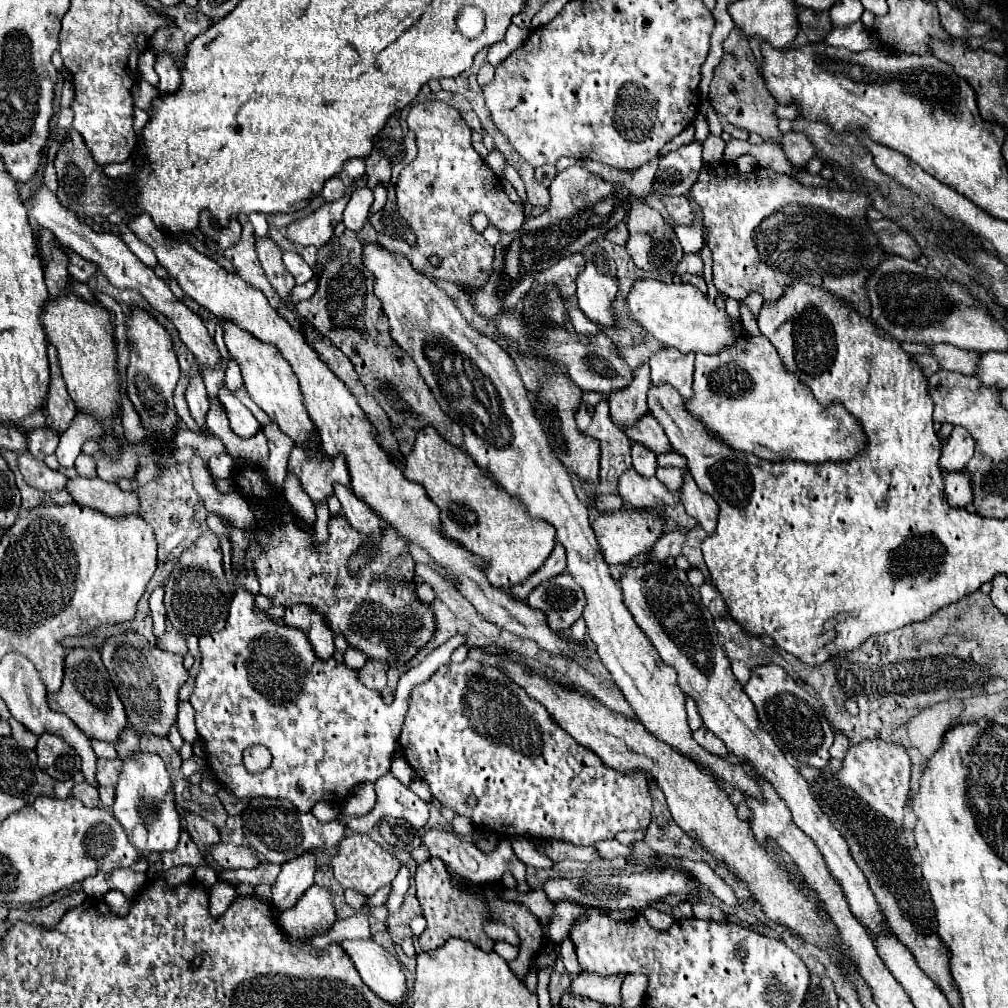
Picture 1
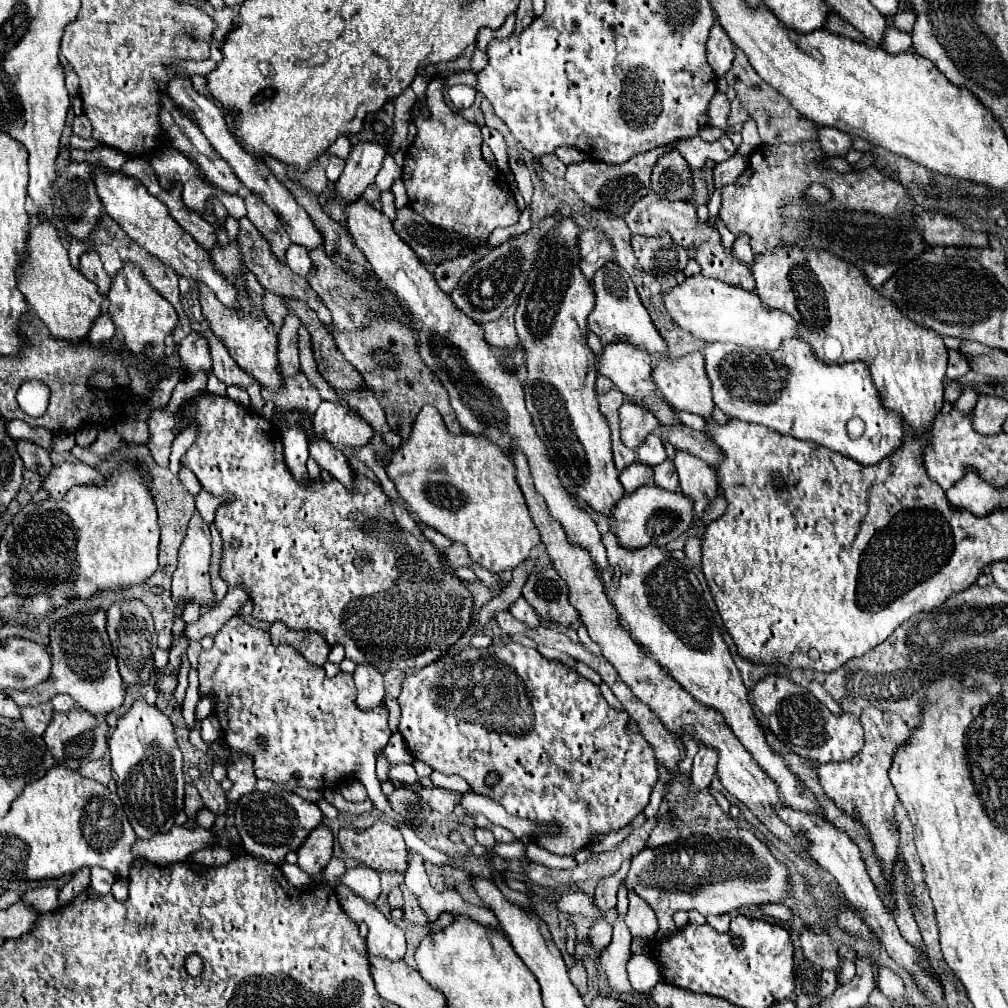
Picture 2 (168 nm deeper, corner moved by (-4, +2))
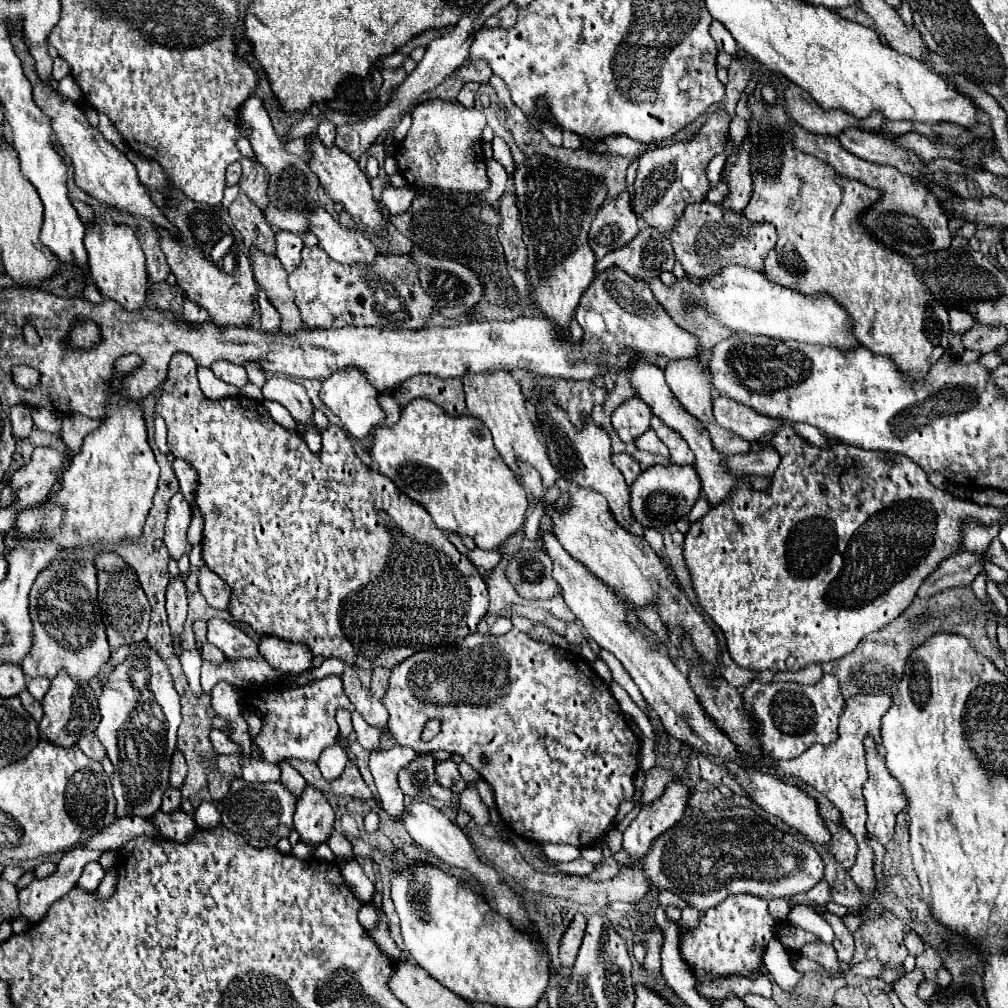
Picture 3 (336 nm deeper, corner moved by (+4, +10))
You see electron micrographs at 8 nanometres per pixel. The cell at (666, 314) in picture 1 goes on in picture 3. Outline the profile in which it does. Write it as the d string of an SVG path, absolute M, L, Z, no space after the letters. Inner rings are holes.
M723 267L719 273L715 273L709 279L693 279L701 293L703 293L703 303L705 303L705 311L719 321L721 325L725 325L727 329L739 333L739 335L765 335L765 337L773 337L773 339L781 339L781 341L801 341L801 343L819 343L819 345L833 345L833 347L841 347L841 349L851 349L857 347L859 343L855 341L855 337L851 337L849 333L849 315L845 315L845 309L839 309L839 305L829 299L829 297L819 297L819 299L807 299L801 293L795 293L791 289L785 289L781 285L775 285L771 281L767 281L767 277L759 271L753 269L745 269L745 267Z

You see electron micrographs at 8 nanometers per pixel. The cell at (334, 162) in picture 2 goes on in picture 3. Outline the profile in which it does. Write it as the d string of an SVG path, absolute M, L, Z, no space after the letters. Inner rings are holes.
M323 121L319 123L319 129L317 129L317 139L325 145L325 147L333 147L333 139L335 139L335 125L329 123L329 121Z

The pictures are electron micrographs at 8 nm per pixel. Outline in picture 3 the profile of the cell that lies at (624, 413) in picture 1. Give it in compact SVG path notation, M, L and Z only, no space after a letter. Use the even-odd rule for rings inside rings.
M631 397L623 401L611 415L611 423L623 443L633 443L641 433L649 429L653 413L645 401L639 397Z

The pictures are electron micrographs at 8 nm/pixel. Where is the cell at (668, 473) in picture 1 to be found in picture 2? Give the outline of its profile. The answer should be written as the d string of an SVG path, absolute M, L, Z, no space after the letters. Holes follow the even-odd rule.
M665 459L661 465L653 467L655 469L655 483L663 489L679 489L679 477L677 469L671 459Z

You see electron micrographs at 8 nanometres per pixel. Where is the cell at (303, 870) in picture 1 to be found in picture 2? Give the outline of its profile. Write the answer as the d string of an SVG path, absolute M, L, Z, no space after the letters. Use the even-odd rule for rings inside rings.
M325 823L317 825L317 829L313 829L297 849L299 851L297 865L309 875L319 873L329 863L333 855L333 845L335 845L335 833Z

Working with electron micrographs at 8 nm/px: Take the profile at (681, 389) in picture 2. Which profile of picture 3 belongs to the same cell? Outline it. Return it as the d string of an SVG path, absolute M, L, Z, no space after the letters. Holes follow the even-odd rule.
M697 357L669 361L665 367L665 381L677 401L703 425L713 421L711 409L711 381L705 371L705 363Z

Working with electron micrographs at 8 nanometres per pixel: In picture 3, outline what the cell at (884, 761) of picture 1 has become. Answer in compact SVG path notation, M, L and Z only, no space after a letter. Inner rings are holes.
M857 695L851 697L845 705L845 713L841 717L841 731L839 739L833 745L811 745L801 757L791 761L775 761L771 759L779 771L793 775L801 779L803 783L815 787L821 795L825 795L843 815L843 827L857 839L857 859L855 865L849 869L851 879L861 889L861 909L865 909L865 903L875 893L877 879L875 879L875 861L873 861L873 849L867 843L867 813L865 813L865 799L861 793L861 787L867 779L867 763L865 763L865 737L871 735L875 743L879 743L879 729L881 729L881 717L891 707L891 695Z

